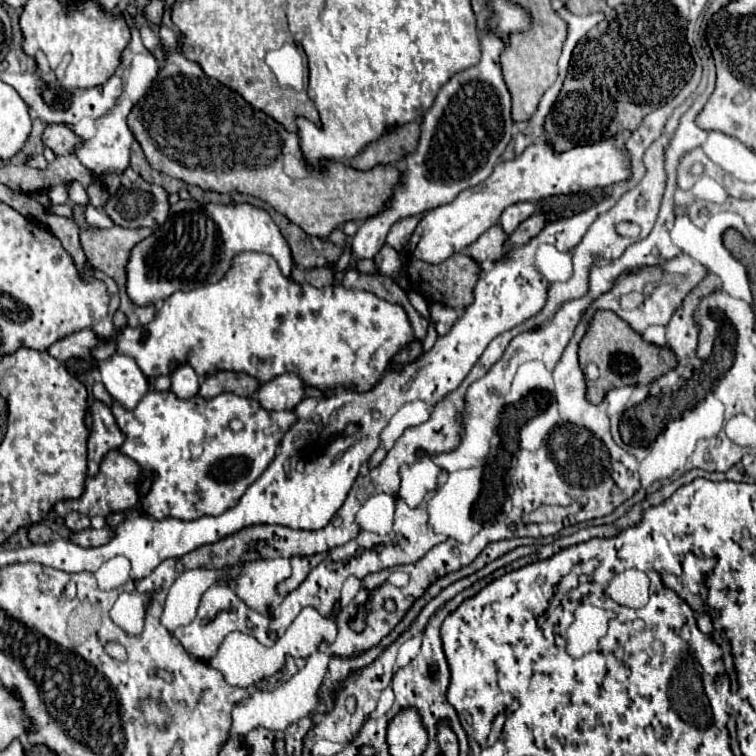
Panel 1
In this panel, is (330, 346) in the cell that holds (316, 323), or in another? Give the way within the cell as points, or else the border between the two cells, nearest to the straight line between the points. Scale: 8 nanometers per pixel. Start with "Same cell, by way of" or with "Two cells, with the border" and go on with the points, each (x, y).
Same cell, by way of (324, 333)

